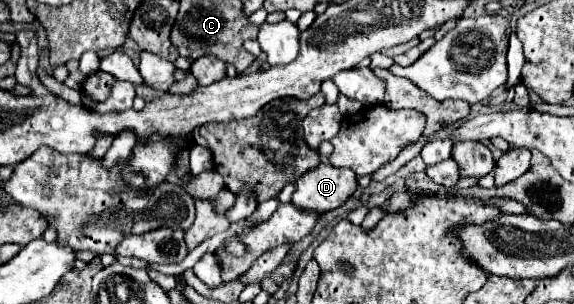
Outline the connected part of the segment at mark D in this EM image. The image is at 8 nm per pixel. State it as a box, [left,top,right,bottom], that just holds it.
[293,163,357,213]

